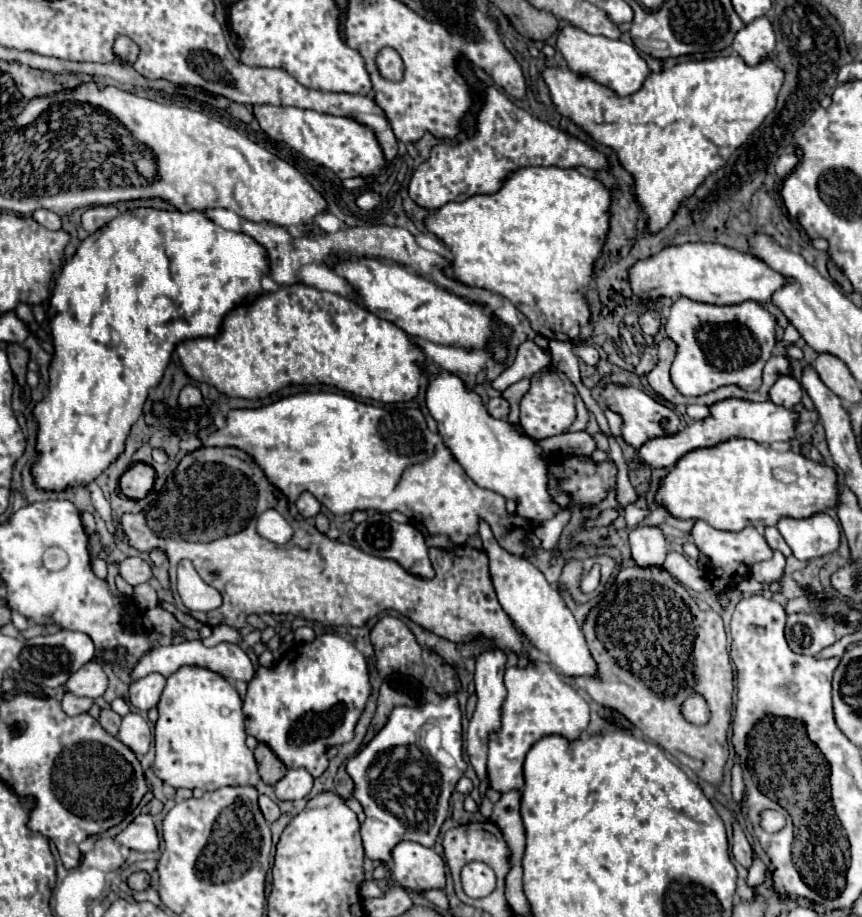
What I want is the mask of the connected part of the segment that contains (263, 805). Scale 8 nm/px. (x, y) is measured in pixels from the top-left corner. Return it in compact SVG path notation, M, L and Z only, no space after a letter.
M260 794L260 796L258 796L258 806L260 806L260 810L262 810L262 814L264 814L264 818L266 818L268 822L278 820L278 816L280 816L280 808L278 808L278 804L272 802L268 796Z

